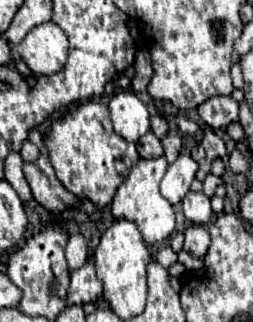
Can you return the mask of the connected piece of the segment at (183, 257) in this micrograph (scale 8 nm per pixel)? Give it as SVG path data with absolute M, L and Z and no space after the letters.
M184 250L178 253L178 262L183 264L186 269L193 271L202 269L202 267L204 266L202 259L194 258Z

